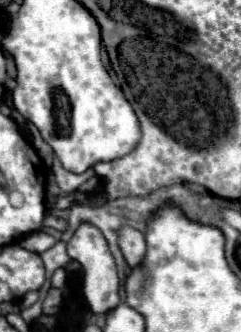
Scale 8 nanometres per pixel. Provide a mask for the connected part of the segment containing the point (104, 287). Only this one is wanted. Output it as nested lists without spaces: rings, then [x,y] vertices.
[[[82,224],[68,242],[68,256],[72,260],[78,260],[84,268],[84,288],[82,290],[84,290],[84,298],[86,298],[90,310],[94,314],[106,314],[108,310],[114,310],[120,304],[120,298],[118,298],[120,278],[116,272],[114,258],[108,250],[108,244],[106,244],[104,236],[100,234],[100,230],[94,228],[92,224]]]

